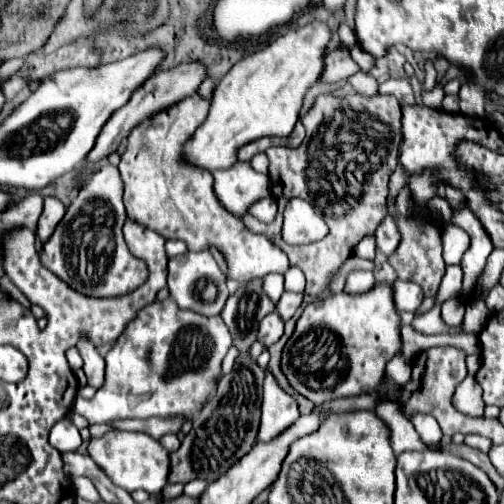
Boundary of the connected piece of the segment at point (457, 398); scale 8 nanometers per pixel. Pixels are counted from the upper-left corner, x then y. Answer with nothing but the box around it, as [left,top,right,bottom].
[452,376,484,418]

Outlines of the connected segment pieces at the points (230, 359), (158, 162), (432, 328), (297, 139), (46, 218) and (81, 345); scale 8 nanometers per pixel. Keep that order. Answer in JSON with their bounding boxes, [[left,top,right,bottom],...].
[[217,347,238,383],[118,94,290,282],[412,302,464,334],[280,122,306,148],[36,198,66,242],[76,336,106,388]]

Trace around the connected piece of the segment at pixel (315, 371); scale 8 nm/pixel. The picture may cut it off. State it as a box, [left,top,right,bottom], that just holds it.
[280,284,402,406]

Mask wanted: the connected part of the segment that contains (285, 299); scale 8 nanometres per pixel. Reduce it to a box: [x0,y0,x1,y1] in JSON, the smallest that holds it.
[278,292,304,320]

